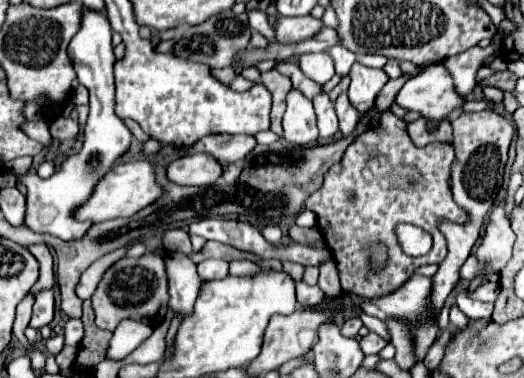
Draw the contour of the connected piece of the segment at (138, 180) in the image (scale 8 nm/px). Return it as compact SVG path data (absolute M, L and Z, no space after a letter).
M129 161L129 163L117 163L113 169L95 185L89 201L77 207L75 217L79 221L91 221L91 223L103 223L117 217L131 217L143 207L151 205L161 197L163 189L155 183L155 169L149 161Z

